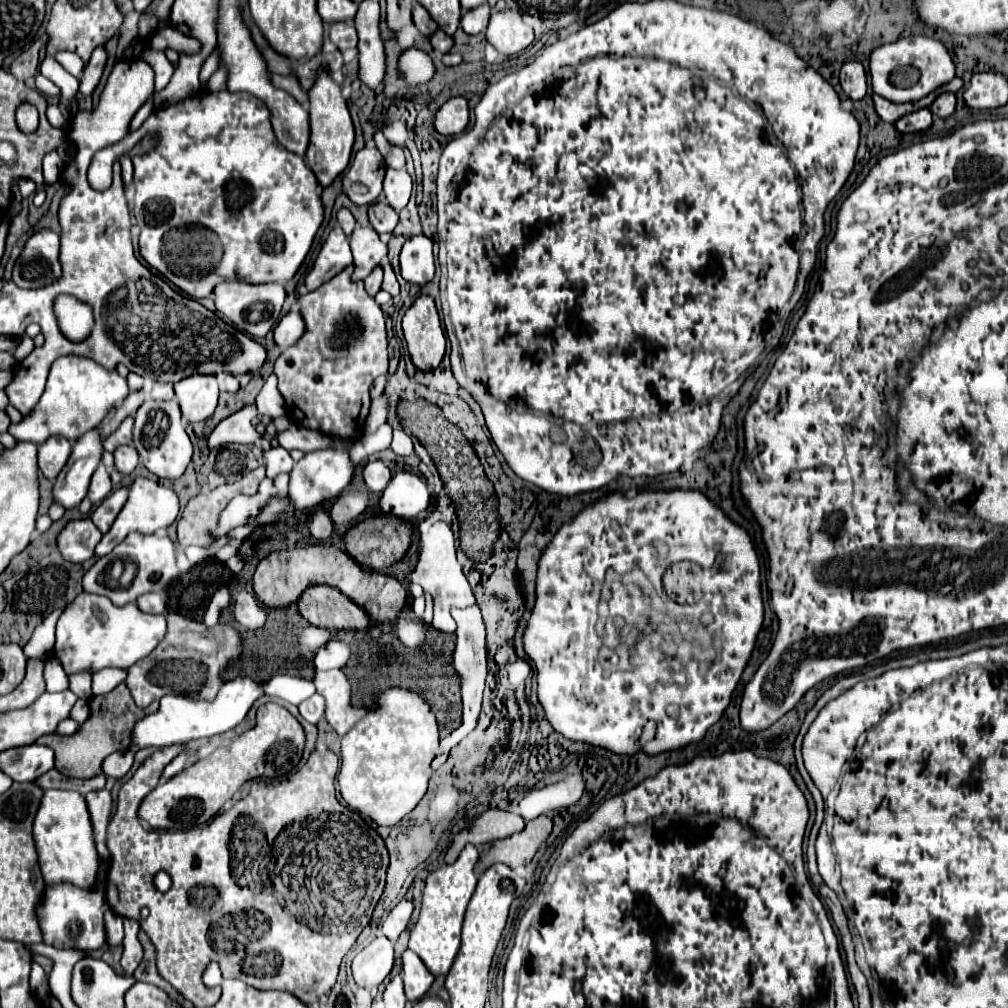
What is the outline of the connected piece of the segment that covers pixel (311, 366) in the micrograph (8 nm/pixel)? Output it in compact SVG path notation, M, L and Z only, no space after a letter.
M353 265L333 281L301 297L301 315L307 331L297 345L285 349L275 361L279 393L285 399L291 421L307 429L337 437L361 437L369 415L369 387L375 377L387 375L387 327L385 315L365 291L363 281L353 279Z

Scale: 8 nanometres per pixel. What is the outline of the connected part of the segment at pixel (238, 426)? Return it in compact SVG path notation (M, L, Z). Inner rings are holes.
M247 405L239 409L237 413L223 419L213 433L207 439L209 449L217 449L223 443L257 443L262 439L263 434L259 433L253 425L253 419L257 417L257 407Z

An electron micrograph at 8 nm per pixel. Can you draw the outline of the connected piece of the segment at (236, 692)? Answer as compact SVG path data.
M237 677L233 681L227 681L213 703L197 701L189 695L175 695L175 693L165 695L161 699L159 711L153 715L147 715L137 723L137 729L133 731L133 745L137 749L165 747L165 745L177 745L177 743L187 743L187 741L225 733L229 729L235 729L247 717L251 705L261 695L263 695L263 687L249 677Z

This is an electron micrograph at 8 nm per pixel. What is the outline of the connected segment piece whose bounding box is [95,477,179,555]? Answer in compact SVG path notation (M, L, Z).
M137 477L131 487L129 487L129 497L121 509L121 513L117 515L113 527L109 529L109 533L103 535L101 543L97 545L95 549L95 555L107 555L111 553L119 543L125 541L125 537L131 533L131 531L137 531L137 533L143 533L143 535L153 535L161 529L167 529L175 517L179 513L179 499L175 495L173 489L153 481L153 479L145 479L145 477Z

